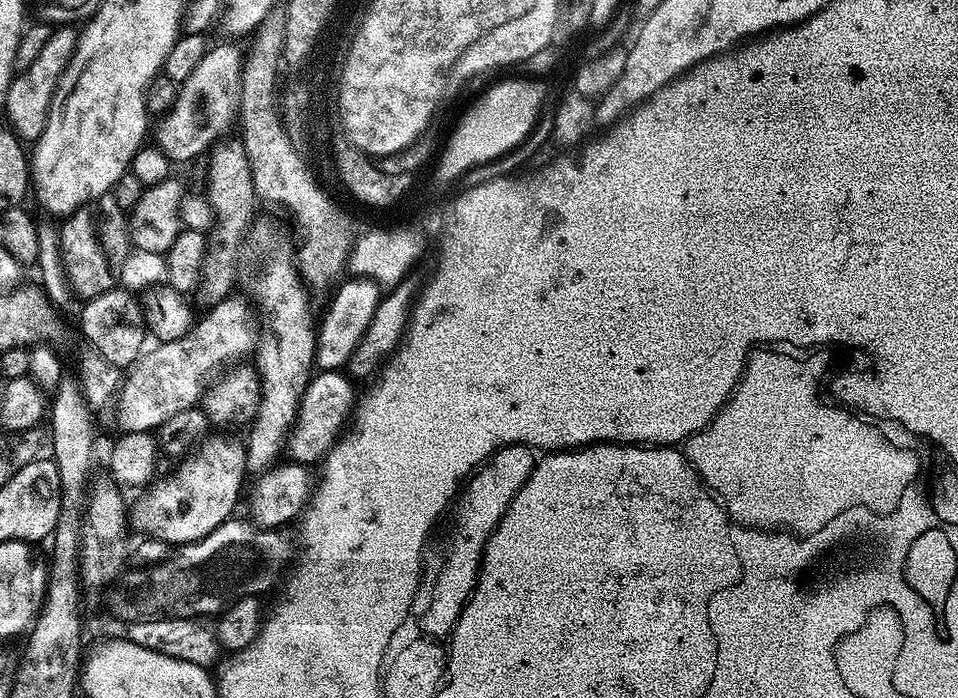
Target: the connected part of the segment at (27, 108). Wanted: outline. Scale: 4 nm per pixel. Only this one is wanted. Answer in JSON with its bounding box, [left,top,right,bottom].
[2,27,77,142]

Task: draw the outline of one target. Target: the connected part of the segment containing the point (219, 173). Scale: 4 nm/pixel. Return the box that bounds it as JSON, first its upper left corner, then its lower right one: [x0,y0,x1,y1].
[194,140,257,310]

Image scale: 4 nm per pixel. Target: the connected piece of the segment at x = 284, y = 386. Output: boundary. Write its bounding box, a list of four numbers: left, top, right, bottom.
[246,316,316,470]

